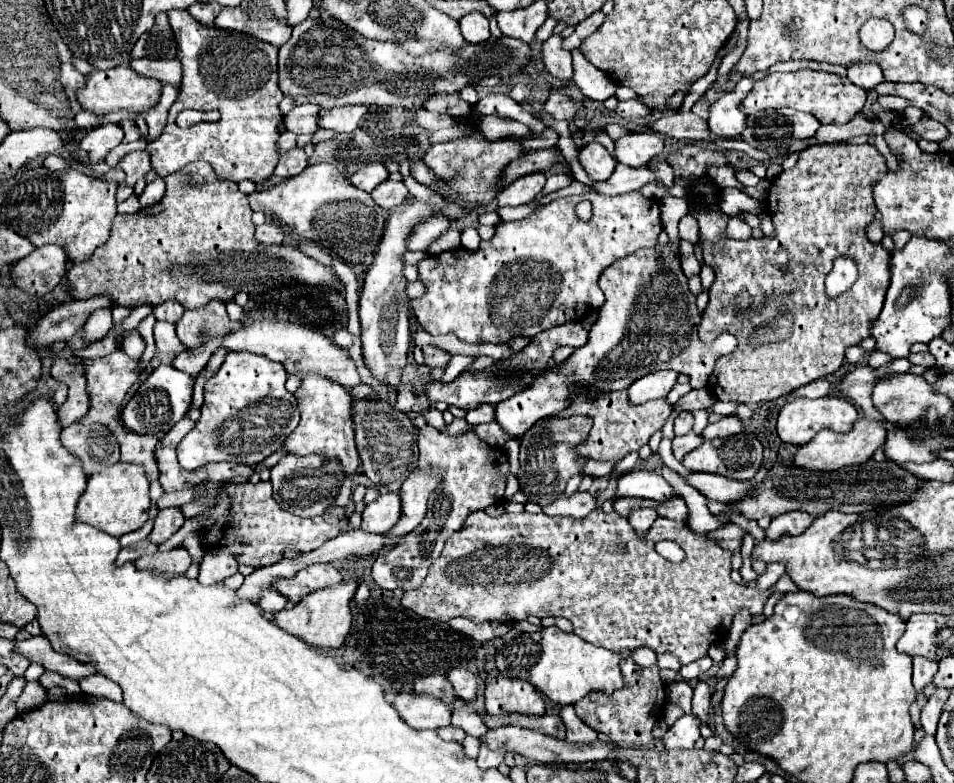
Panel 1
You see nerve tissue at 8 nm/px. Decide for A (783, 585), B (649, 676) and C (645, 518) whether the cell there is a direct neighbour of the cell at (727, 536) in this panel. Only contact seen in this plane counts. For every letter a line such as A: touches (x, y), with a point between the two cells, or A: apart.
A: apart
B: apart
C: apart

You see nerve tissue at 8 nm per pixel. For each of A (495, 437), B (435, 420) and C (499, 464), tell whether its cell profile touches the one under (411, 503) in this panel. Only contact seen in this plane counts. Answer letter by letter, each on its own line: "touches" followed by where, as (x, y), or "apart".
A: apart
B: apart
C: touches (429, 496)

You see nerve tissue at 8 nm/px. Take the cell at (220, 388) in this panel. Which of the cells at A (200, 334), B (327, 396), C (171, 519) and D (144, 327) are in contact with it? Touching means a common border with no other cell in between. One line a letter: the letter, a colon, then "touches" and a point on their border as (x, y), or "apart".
A: apart
B: touches (299, 420)
C: apart
D: apart

